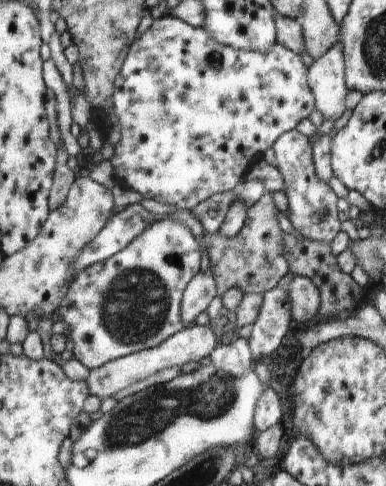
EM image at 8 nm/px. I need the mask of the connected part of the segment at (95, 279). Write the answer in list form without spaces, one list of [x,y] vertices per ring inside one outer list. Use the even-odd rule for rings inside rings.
[[[160,218],[146,226],[126,248],[107,260],[96,262],[82,270],[70,283],[69,292],[58,310],[60,320],[66,324],[64,336],[74,342],[74,356],[89,370],[115,359],[154,349],[184,328],[180,320],[181,299],[188,282],[200,272],[200,242],[188,226],[178,220]]]

